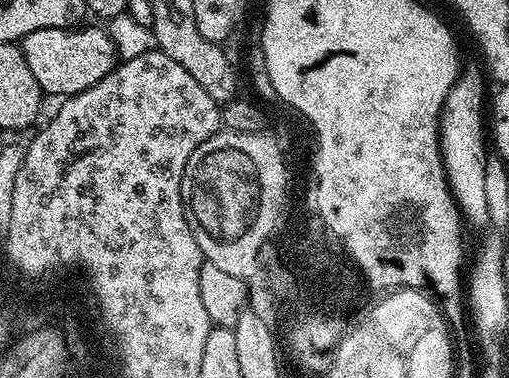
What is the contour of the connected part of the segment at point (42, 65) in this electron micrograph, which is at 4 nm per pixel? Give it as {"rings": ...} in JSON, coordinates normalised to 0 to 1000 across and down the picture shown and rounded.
{"rings":[[[194,69],[179,85],[179,159],[155,159],[155,106],[143,87],[130,74],[63,74],[41,106],[57,188],[65,206],[73,206],[77,235],[94,257],[130,259],[151,251],[159,238],[175,238],[230,177],[226,124],[208,71]]]}

